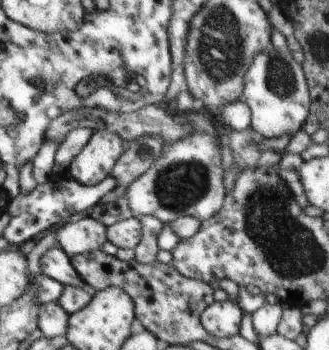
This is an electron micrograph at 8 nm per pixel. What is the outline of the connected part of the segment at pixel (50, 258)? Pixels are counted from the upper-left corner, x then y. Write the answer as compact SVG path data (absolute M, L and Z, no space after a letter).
M61 247L51 248L41 259L41 265L43 274L57 280L60 284L66 287L84 288L84 290L92 292L92 288L85 284L72 266L71 257Z

